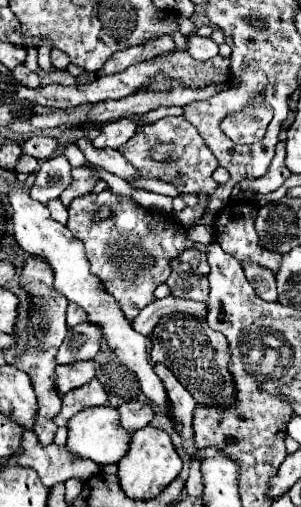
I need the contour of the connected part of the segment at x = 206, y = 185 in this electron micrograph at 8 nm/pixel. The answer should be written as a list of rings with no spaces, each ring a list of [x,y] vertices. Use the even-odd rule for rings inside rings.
[[[166,116],[154,124],[140,124],[136,134],[118,148],[118,152],[138,170],[138,174],[142,178],[158,178],[158,180],[166,180],[172,182],[182,194],[198,194],[198,192],[206,192],[212,194],[216,182],[212,180],[212,172],[216,170],[218,162],[212,156],[212,152],[208,150],[208,146],[204,144],[204,140],[200,138],[198,130],[184,118],[184,116]],[[160,142],[176,142],[176,152],[172,154],[172,164],[160,164],[154,162],[150,158],[150,146],[156,146]]]

